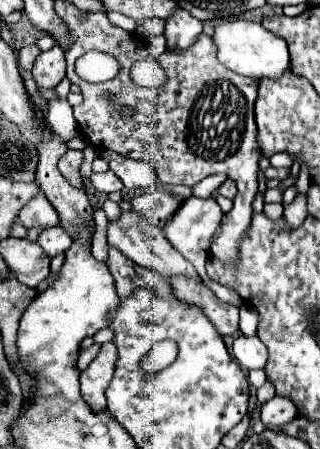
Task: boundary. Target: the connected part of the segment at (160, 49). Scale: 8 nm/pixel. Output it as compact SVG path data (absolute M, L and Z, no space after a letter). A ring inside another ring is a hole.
M164 35L152 38L148 44L149 52L157 57L166 51L166 38Z

